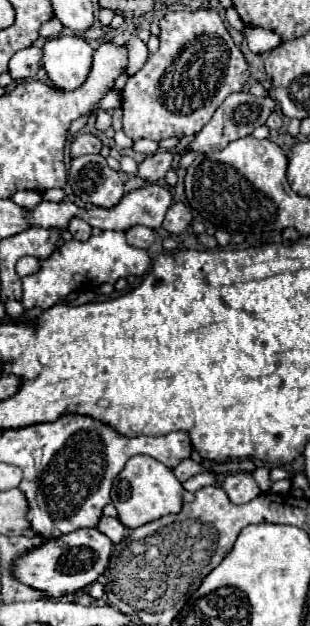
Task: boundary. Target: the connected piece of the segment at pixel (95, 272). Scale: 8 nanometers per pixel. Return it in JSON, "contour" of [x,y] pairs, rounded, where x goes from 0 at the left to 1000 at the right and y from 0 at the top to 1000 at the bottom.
{"contour":[[[332,367],[319,377],[294,377],[281,387],[223,383],[210,387],[184,403],[171,403],[152,415],[132,415],[132,431],[119,438],[74,444],[74,489],[87,495],[100,492],[165,492],[203,476],[216,476],[223,466],[248,463],[287,463],[319,454],[371,454],[384,444],[410,441],[461,441],[487,425],[487,412],[474,399],[429,396],[403,387],[397,371]]]}

